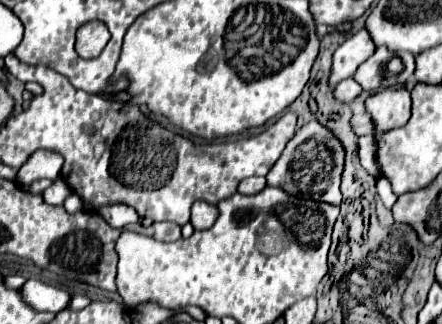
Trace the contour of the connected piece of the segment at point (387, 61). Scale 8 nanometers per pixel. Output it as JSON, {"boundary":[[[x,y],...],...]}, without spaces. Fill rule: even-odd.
{"boundary":[[[376,47],[374,55],[364,61],[354,79],[366,91],[380,91],[388,87],[400,87],[414,75],[414,57],[404,51],[390,51],[388,47]]]}

